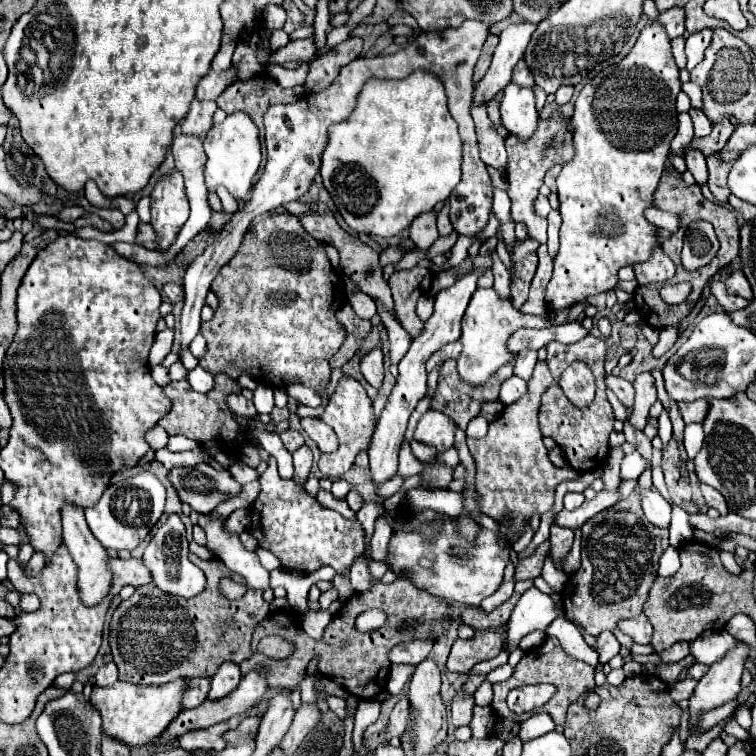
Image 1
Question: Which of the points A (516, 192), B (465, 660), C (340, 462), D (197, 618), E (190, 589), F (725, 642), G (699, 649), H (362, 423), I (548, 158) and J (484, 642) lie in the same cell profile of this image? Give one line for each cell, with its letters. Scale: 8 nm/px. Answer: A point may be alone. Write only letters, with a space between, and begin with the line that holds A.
A I
B J
C H
D
E
F G

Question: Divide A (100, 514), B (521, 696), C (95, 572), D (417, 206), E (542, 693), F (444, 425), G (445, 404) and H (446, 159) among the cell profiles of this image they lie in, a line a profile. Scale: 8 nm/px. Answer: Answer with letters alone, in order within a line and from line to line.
A
B E
C
D H
F
G

